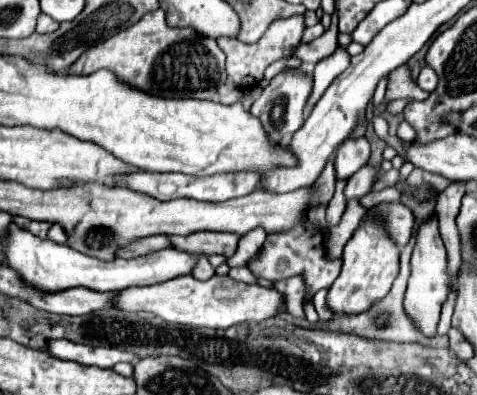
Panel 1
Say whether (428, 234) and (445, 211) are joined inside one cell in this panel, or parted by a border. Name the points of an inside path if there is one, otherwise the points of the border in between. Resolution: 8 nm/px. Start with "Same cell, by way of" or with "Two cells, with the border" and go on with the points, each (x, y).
Two cells, with the border (434, 214), (437, 218), (440, 236), (447, 250), (448, 270), (452, 275), (454, 284)

